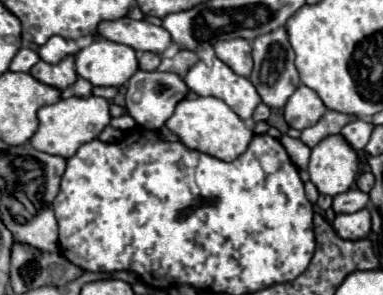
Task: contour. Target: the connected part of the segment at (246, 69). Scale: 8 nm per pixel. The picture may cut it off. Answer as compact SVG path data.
M245 38L219 40L215 44L215 54L233 72L239 72L239 76L249 76L251 74L253 60L251 60L251 42L249 40L245 40Z

